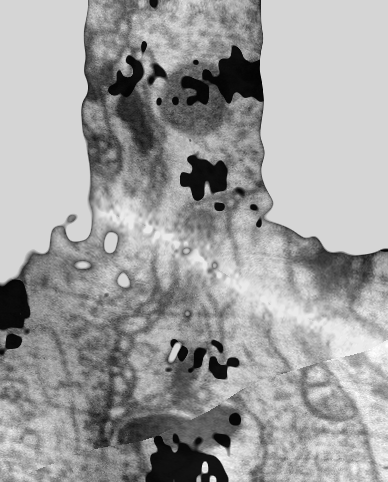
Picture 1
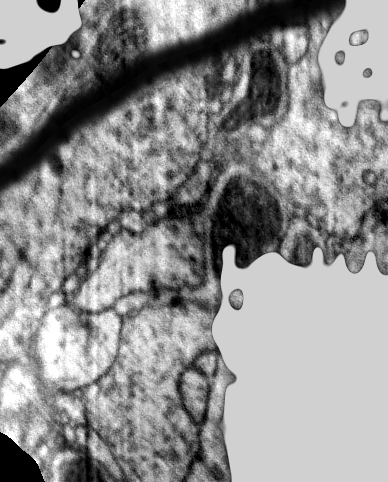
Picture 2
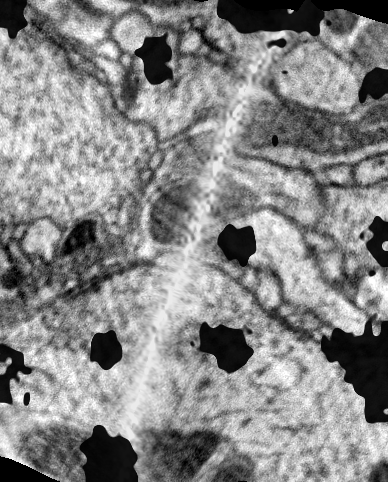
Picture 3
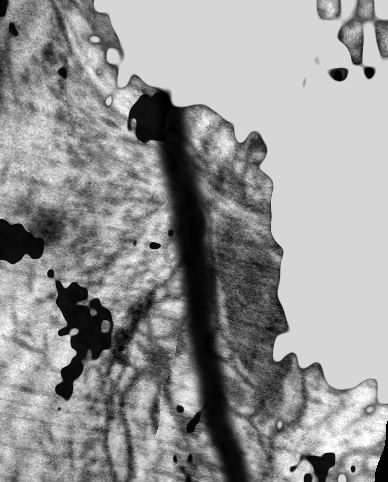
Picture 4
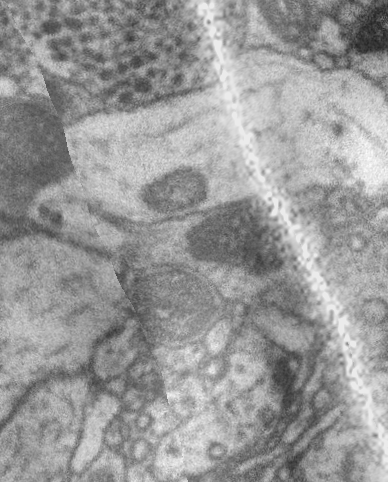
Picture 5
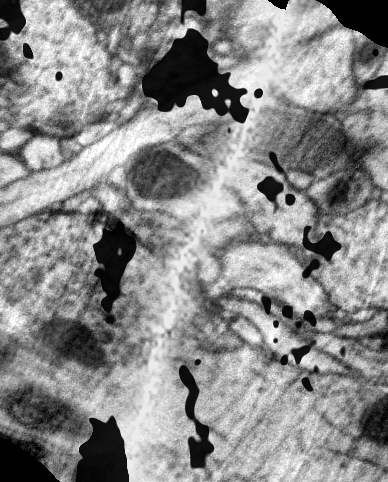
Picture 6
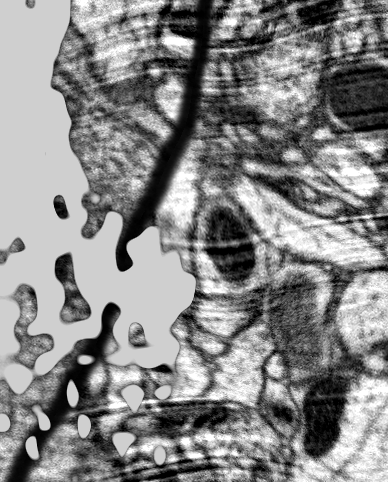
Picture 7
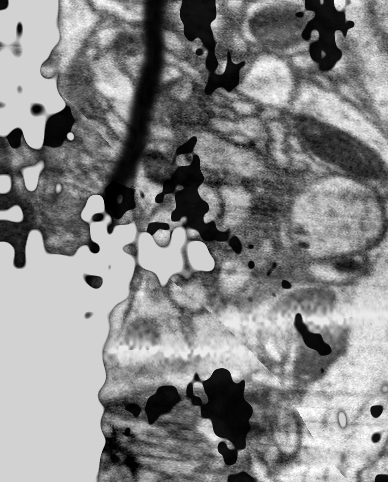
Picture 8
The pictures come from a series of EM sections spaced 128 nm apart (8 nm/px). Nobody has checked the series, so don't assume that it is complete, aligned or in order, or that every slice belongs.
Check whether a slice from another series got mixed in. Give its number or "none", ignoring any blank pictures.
5

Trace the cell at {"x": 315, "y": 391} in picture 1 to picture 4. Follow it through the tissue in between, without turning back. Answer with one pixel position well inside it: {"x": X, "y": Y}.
{"x": 241, "y": 398}

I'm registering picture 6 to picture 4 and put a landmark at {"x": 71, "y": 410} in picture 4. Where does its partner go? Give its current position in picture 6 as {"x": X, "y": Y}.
{"x": 264, "y": 388}

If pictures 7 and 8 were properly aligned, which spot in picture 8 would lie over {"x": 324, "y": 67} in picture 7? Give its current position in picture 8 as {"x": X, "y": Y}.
{"x": 248, "y": 4}

